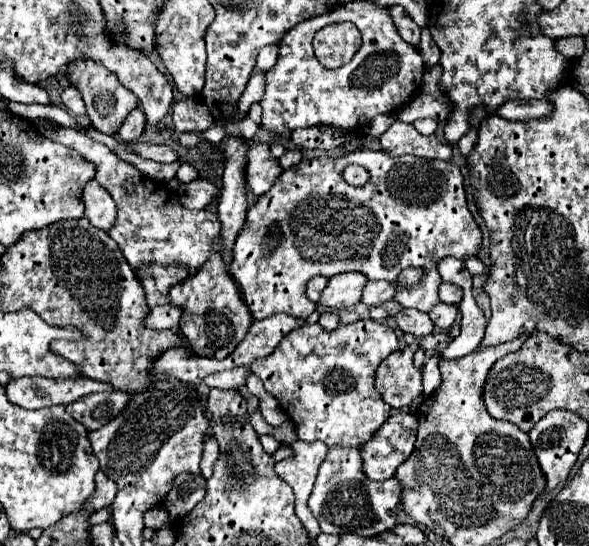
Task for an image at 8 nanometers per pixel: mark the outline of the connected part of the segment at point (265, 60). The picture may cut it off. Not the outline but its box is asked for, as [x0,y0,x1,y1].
[256,45,278,71]

